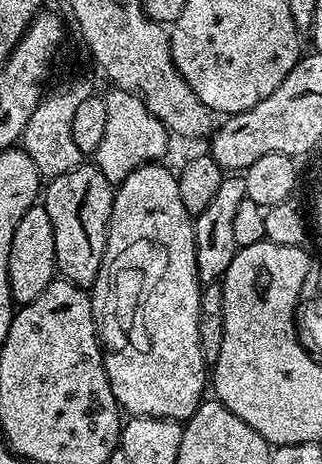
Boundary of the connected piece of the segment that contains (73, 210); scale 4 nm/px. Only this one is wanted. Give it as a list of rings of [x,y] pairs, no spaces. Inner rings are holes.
[[[80,163],[68,173],[51,179],[42,194],[41,204],[47,208],[49,223],[53,223],[58,276],[71,281],[78,289],[90,290],[97,279],[107,242],[107,228],[111,222],[112,200],[112,182],[107,181],[102,171],[91,163]]]

